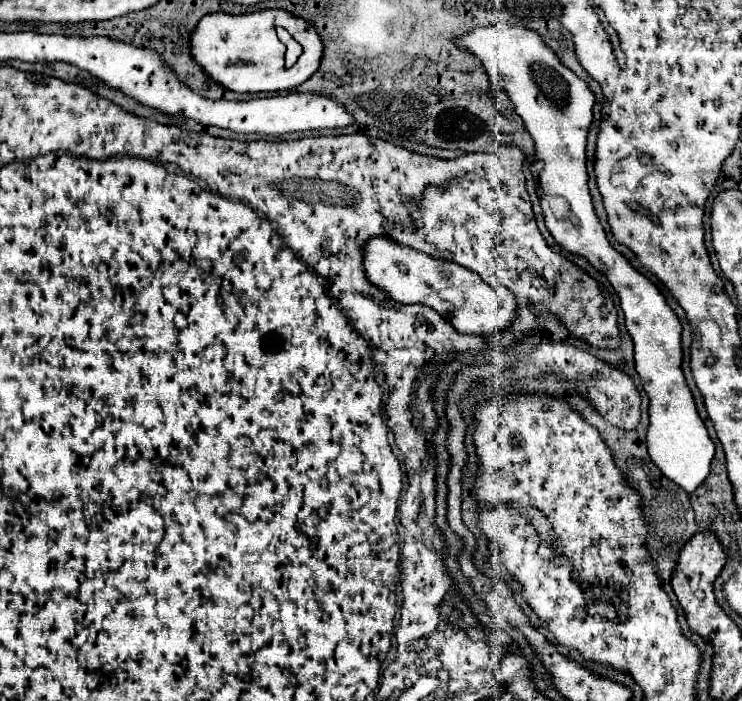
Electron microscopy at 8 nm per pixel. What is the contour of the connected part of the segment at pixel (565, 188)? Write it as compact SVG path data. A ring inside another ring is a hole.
M498 22L486 28L472 28L464 36L458 36L454 44L482 62L492 88L508 94L516 114L534 138L536 160L544 162L538 176L538 198L546 216L546 228L562 250L584 256L616 290L620 308L624 310L626 330L634 342L636 372L650 396L650 426L646 432L648 454L666 478L686 492L694 492L710 474L714 442L698 416L692 392L680 368L682 326L678 316L666 304L660 290L610 246L594 212L586 174L586 134L592 124L594 106L592 90L560 62L538 32L526 26Z

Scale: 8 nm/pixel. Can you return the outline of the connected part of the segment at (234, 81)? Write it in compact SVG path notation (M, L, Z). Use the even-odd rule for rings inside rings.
M258 10L250 14L208 14L190 34L192 60L208 74L210 80L232 92L280 92L306 82L320 66L322 42L308 22L300 22L286 10ZM276 26L286 28L296 42L302 44L304 54L292 68L284 68L282 42L276 36Z

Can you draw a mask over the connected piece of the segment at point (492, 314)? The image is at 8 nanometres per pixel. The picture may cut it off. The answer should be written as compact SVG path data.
M372 236L362 248L362 268L372 282L390 300L398 304L424 304L438 310L458 332L492 334L498 328L510 326L516 314L516 298L510 290L502 294L486 284L478 274L452 264L448 260L432 258L430 254L402 246L388 236Z

